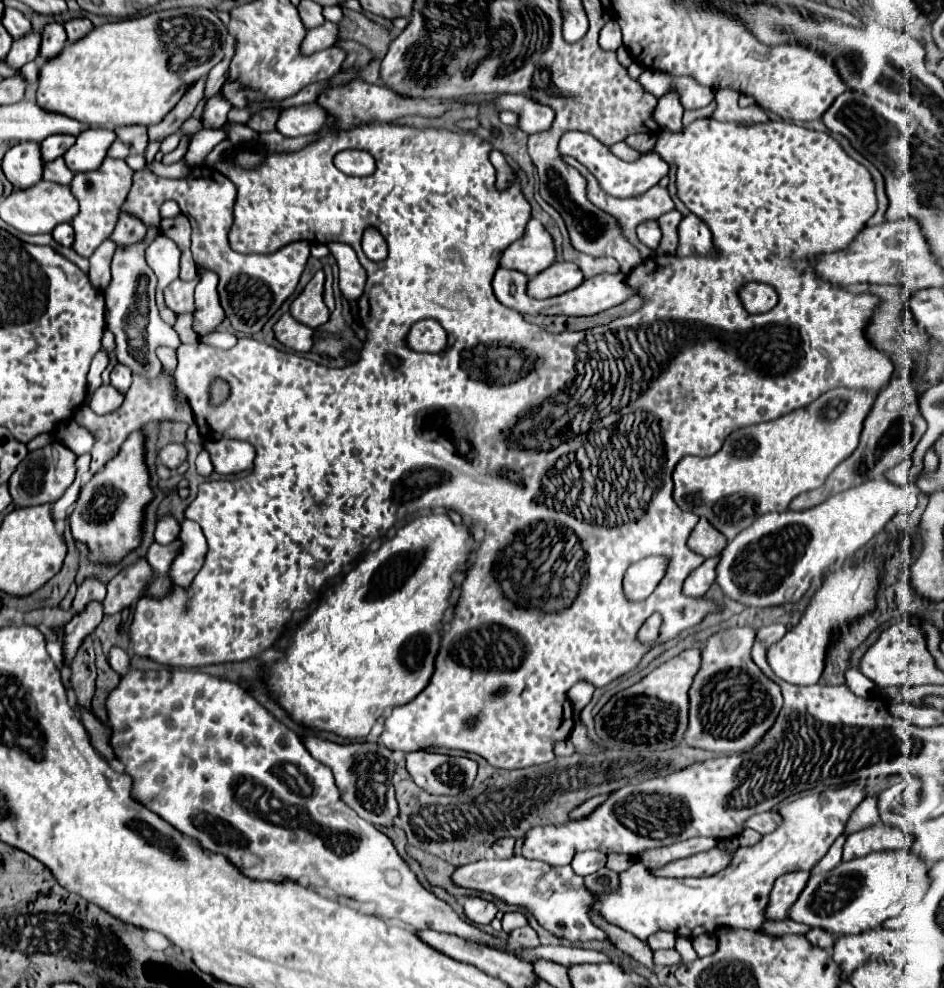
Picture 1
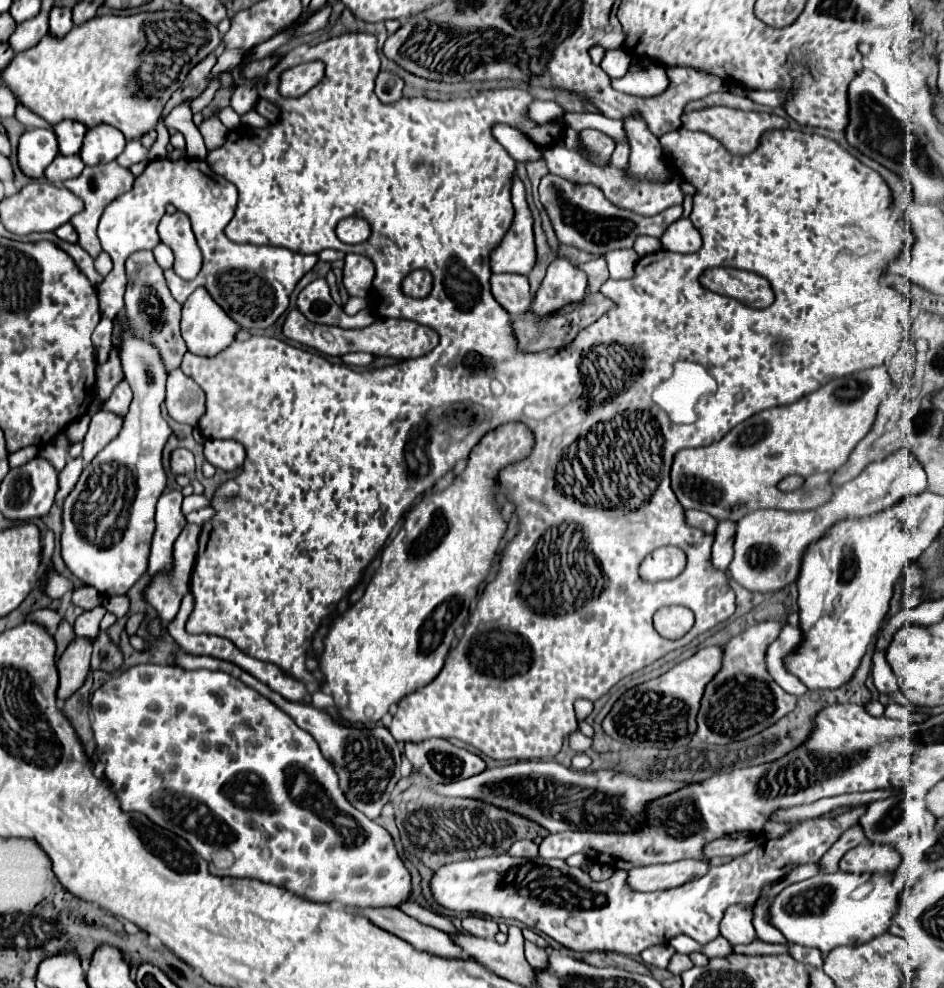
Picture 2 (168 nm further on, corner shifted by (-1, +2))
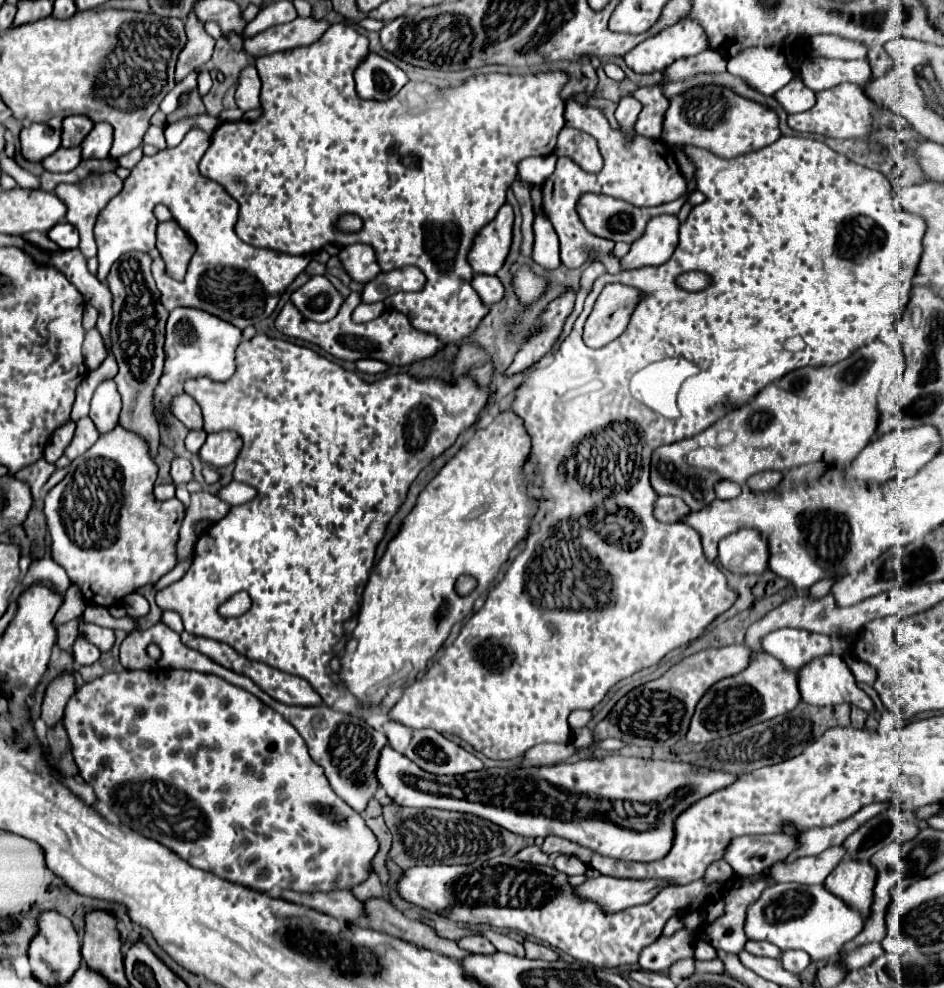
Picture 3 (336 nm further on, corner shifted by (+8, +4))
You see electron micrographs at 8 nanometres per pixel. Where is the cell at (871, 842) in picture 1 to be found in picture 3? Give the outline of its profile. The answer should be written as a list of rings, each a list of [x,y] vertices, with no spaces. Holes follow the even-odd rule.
[[[841,862],[827,876],[823,886],[837,898],[845,900],[845,904],[851,904],[851,908],[861,912],[865,918],[871,916],[875,868],[869,862]]]

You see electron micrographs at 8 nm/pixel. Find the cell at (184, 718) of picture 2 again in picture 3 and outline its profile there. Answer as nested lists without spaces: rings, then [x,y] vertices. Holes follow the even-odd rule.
[[[123,670],[123,672],[111,672],[105,674],[93,682],[83,684],[81,688],[75,690],[73,698],[69,698],[63,714],[63,726],[67,730],[69,742],[71,742],[71,754],[75,758],[75,764],[79,768],[79,776],[93,786],[97,800],[111,804],[111,808],[119,814],[121,822],[129,826],[131,830],[139,832],[145,838],[157,840],[159,844],[167,846],[173,850],[177,856],[181,856],[185,862],[189,862],[195,868],[203,868],[207,872],[217,874],[223,880],[243,884],[247,888],[259,888],[259,892],[269,892],[269,890],[297,890],[297,892],[329,892],[335,888],[351,888],[359,882],[363,882],[371,870],[371,860],[377,854],[377,838],[373,832],[367,828],[365,820],[351,808],[347,806],[329,786],[323,770],[311,760],[307,746],[303,738],[297,734],[293,726],[285,718],[281,718],[273,708],[267,708],[261,700],[257,700],[253,694],[245,692],[243,688],[237,688],[229,682],[225,682],[219,676],[211,674],[201,674],[193,670]],[[153,782],[163,782],[169,790],[169,796],[173,802],[185,804],[181,812],[163,812],[159,804],[145,794],[145,786]],[[193,818],[193,836],[185,834],[191,824],[187,822]]]

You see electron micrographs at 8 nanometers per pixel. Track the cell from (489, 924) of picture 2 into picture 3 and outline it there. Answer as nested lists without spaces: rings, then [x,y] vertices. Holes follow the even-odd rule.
[[[483,936],[463,938],[463,940],[459,940],[459,948],[469,954],[493,954],[495,952],[495,946]]]

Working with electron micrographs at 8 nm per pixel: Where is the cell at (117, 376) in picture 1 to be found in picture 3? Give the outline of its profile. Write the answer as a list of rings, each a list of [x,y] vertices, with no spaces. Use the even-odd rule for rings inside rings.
[[[103,380],[91,400],[89,418],[93,420],[99,434],[111,432],[117,426],[117,418],[121,412],[121,396],[113,380]]]

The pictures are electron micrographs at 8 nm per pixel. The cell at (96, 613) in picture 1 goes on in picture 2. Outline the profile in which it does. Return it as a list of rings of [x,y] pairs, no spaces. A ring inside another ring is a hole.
[[[76,636],[58,658],[60,702],[66,700],[70,694],[74,694],[74,690],[78,690],[84,684],[86,674],[90,670],[90,656],[92,656],[92,642],[86,642],[86,638]]]

